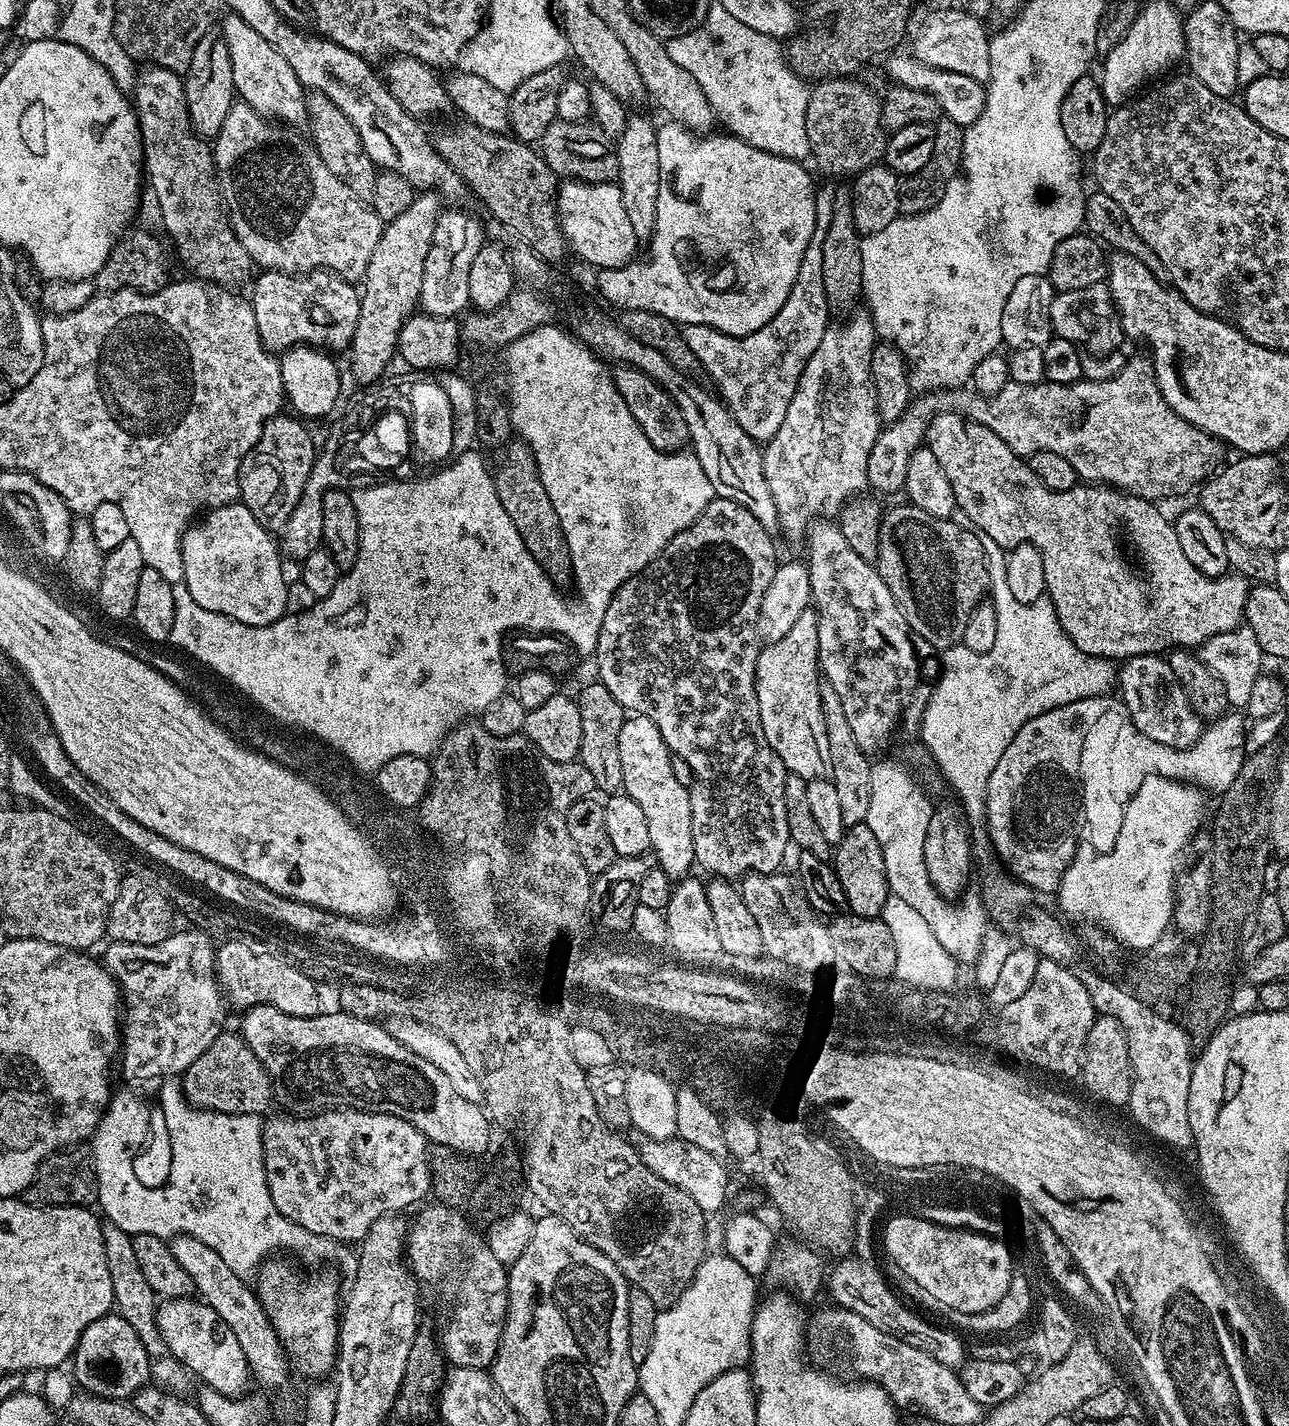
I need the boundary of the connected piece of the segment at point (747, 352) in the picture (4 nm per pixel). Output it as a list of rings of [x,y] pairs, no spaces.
[[[821,187],[816,194],[816,221],[810,246],[802,254],[798,278],[778,314],[758,330],[745,336],[728,336],[705,324],[686,324],[682,331],[686,346],[694,350],[701,369],[716,379],[715,391],[734,414],[738,426],[758,442],[767,442],[778,434],[790,398],[800,381],[810,354],[818,350],[822,334],[830,326],[830,313],[826,302],[826,286],[822,286],[822,241],[830,230],[830,214],[834,214],[836,188]]]

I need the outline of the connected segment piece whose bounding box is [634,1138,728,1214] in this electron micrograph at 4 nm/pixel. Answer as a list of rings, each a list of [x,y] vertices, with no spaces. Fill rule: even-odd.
[[[640,1138],[635,1141],[634,1147],[639,1152],[642,1162],[654,1174],[658,1174],[666,1182],[686,1190],[694,1202],[705,1214],[716,1212],[728,1200],[728,1172],[724,1169],[725,1161],[719,1156],[707,1153],[706,1150],[699,1149],[698,1146],[690,1145],[681,1138],[669,1140],[651,1140]]]

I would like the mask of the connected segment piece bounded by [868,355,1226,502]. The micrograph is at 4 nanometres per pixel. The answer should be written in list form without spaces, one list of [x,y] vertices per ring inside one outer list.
[[[1144,355],[1136,356],[1133,360],[1125,359],[1124,365],[1112,380],[1091,382],[1083,379],[1076,384],[1045,382],[1034,386],[1009,382],[993,396],[981,396],[979,392],[965,390],[963,387],[917,395],[910,411],[904,412],[897,420],[881,427],[874,442],[874,450],[870,450],[868,488],[873,493],[896,491],[899,493],[903,489],[910,454],[914,454],[918,446],[918,428],[916,432],[912,416],[916,420],[927,422],[943,412],[953,412],[963,416],[965,420],[974,420],[986,426],[994,434],[998,434],[998,438],[1002,438],[1002,442],[1006,442],[1006,446],[1010,446],[1010,450],[1021,458],[1033,456],[1036,452],[1053,452],[1066,462],[1070,462],[1070,466],[1074,468],[1081,481],[1107,482],[1117,490],[1153,502],[1161,502],[1160,500],[1166,499],[1167,496],[1180,496],[1187,488],[1195,489],[1203,485],[1225,463],[1226,445],[1223,440],[1207,436],[1200,429],[1184,421],[1181,416],[1174,416],[1168,409],[1168,404],[1156,385],[1156,369],[1152,367],[1151,359]]]

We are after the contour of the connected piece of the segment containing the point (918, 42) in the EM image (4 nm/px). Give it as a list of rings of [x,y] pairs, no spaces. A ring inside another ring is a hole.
[[[959,7],[936,12],[920,28],[920,33],[912,40],[911,55],[926,66],[946,70],[954,74],[964,74],[966,78],[987,81],[990,74],[990,32],[984,29],[985,21],[961,11]]]

